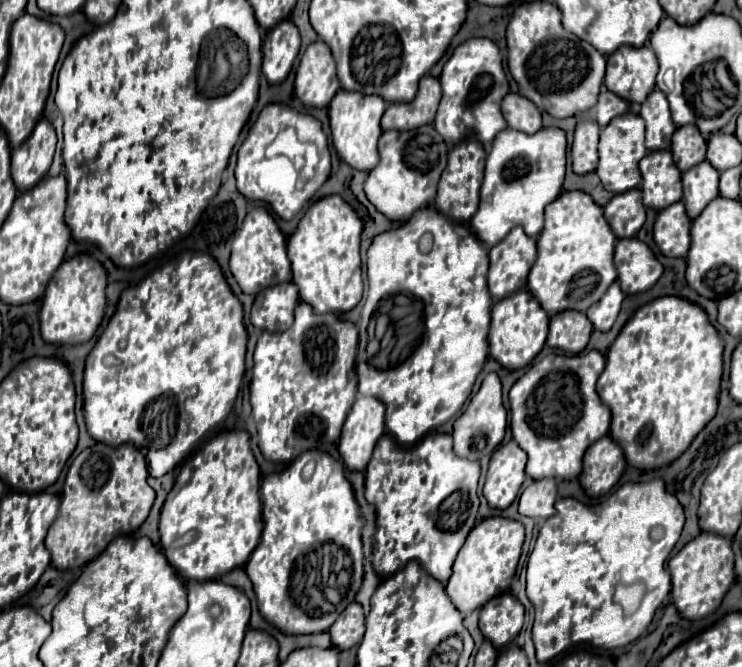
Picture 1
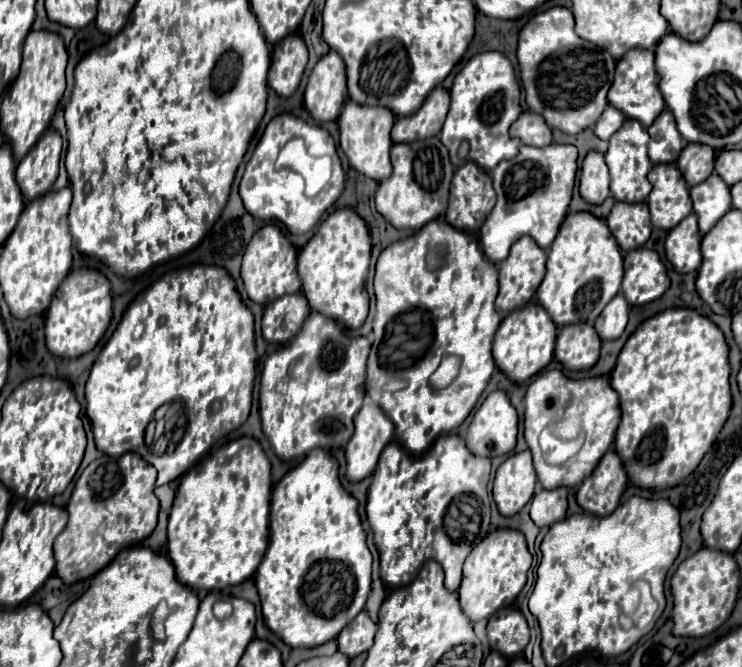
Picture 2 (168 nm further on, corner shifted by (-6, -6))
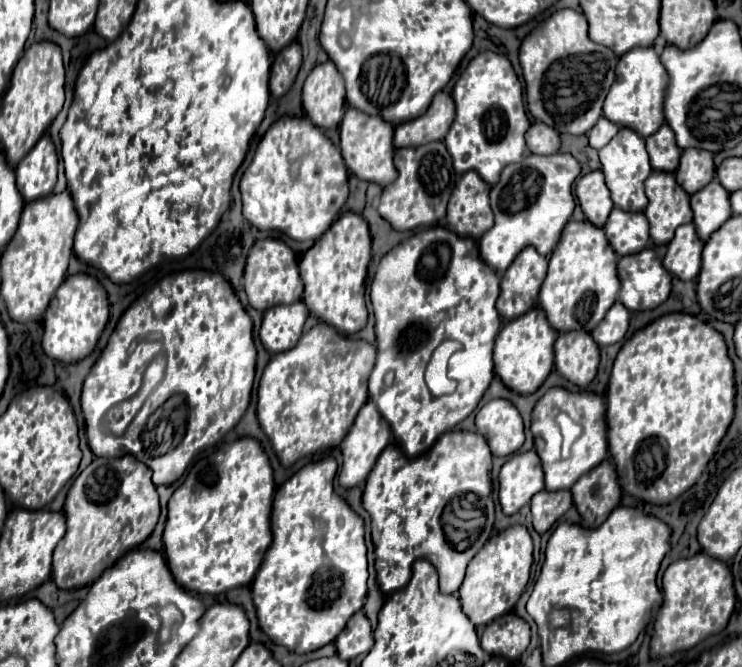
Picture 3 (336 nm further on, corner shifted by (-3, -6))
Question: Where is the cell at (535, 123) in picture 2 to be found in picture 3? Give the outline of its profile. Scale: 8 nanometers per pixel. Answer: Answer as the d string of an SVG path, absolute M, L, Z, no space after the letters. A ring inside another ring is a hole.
M535 121L531 125L525 139L527 139L527 149L531 153L537 153L537 155L553 155L561 147L559 131L545 125L545 123L541 123L541 121Z

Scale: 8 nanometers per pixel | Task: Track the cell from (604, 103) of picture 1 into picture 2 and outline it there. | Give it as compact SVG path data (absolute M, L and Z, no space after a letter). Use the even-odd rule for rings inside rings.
M608 105L608 107L604 109L604 115L598 119L598 123L596 123L596 127L594 127L594 133L596 133L600 139L610 139L610 135L616 133L616 131L622 127L624 119L626 119L626 117L624 117L624 113L622 113L620 109Z

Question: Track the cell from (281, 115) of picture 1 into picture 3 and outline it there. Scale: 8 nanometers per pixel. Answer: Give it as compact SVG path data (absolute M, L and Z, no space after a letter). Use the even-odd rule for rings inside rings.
M281 117L267 129L267 133L263 135L255 151L251 165L245 169L241 177L239 189L243 197L243 217L259 231L281 231L295 241L319 239L319 235L323 235L331 227L331 223L339 217L339 211L343 203L347 201L347 195L349 195L347 179L349 179L349 173L341 157L341 151L331 143L329 137L325 137L321 129L313 127L313 123L307 117L303 119ZM297 159L301 159L299 173L291 175L291 165Z

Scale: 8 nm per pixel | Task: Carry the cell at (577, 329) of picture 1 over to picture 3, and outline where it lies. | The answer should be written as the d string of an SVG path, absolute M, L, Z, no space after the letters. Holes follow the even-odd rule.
M587 331L561 333L555 341L555 369L577 387L587 387L599 367L599 347Z

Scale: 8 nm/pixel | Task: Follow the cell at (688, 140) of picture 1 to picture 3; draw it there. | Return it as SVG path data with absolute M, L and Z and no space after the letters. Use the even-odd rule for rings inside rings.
M701 149L683 151L681 165L675 173L675 179L689 195L701 191L707 183L711 183L713 177L715 177L713 153Z

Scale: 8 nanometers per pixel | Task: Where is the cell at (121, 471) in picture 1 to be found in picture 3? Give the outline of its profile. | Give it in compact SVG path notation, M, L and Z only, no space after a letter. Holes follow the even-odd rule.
M125 455L119 459L93 459L91 465L73 481L63 513L67 517L67 533L55 547L51 578L59 589L79 589L97 581L107 567L115 565L115 561L123 557L127 549L141 545L153 533L159 519L159 495L151 481L149 467L135 457Z

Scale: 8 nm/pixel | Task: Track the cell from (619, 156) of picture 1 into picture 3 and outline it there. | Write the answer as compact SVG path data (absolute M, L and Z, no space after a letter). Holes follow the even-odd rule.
M619 129L619 133L609 141L609 145L605 145L599 151L601 157L601 171L605 175L605 185L611 191L611 199L615 203L615 207L623 209L623 211L643 211L647 207L647 197L643 191L643 183L649 177L649 173L653 171L653 167L649 165L649 155L645 151L645 139L633 131L633 129Z

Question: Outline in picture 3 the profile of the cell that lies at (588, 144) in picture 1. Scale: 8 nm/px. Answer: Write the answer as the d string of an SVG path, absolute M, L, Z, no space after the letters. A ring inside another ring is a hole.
M591 171L585 177L581 177L577 181L575 193L587 221L595 227L603 227L613 209L613 201L601 171Z

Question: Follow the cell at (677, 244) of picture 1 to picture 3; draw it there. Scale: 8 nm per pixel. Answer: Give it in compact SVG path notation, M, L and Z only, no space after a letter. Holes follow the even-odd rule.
M693 223L681 225L667 245L667 255L663 259L665 269L681 281L693 281L701 269L701 251L703 243L697 239Z

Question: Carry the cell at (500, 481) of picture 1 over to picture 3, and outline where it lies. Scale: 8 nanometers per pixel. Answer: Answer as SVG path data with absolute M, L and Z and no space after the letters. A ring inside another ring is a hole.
M535 451L513 455L499 473L499 501L505 515L517 513L523 505L531 501L535 493L539 493L543 483L543 467L541 459Z

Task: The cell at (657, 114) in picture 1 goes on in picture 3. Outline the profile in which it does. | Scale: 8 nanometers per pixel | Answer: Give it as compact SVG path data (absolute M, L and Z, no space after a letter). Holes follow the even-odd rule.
M663 125L655 135L647 137L647 151L651 157L651 167L655 171L665 171L665 173L675 173L679 167L679 157L681 149L677 147L673 139L673 131L669 125Z

